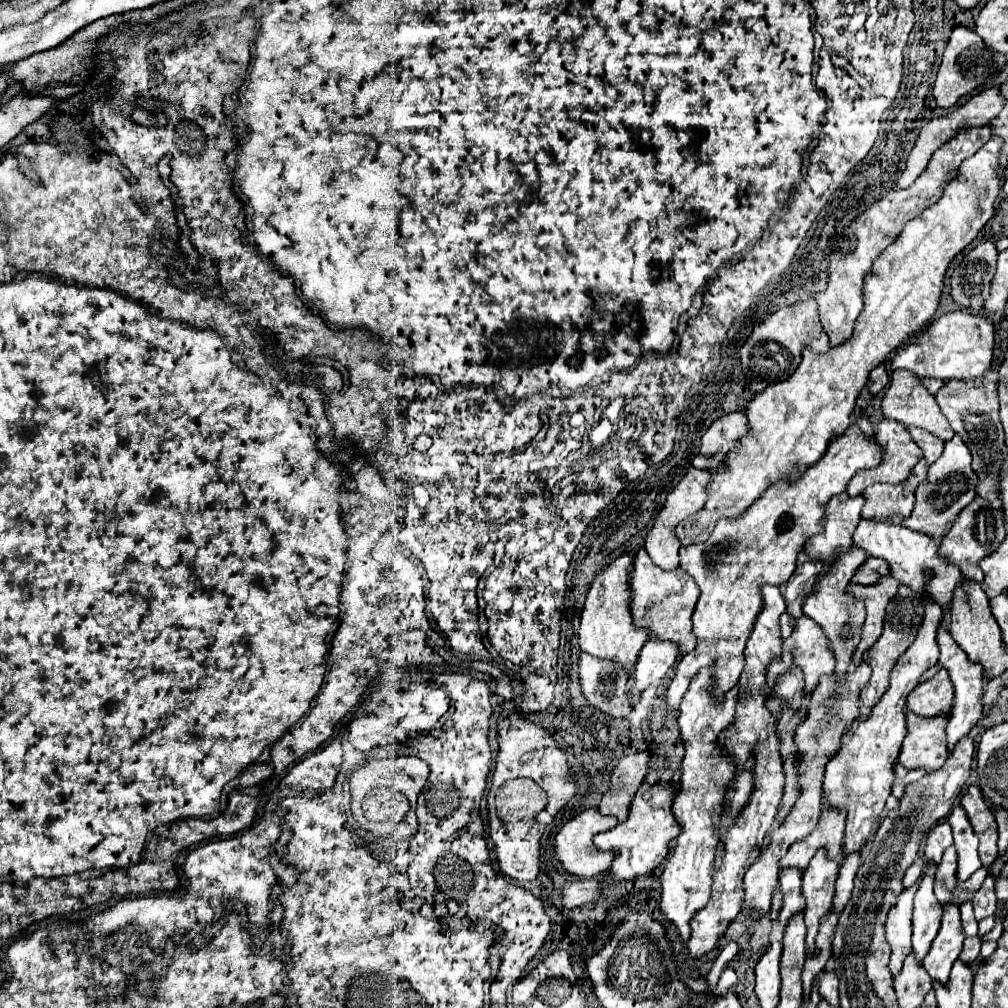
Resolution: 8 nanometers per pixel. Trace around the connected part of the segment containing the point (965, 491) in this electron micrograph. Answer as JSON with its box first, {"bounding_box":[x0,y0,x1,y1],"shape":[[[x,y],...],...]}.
{"bounding_box":[903,434,975,540],"shape":[[[955,434],[953,440],[945,442],[945,450],[941,458],[929,466],[929,474],[925,482],[917,486],[917,502],[909,518],[903,520],[903,526],[909,530],[927,534],[935,540],[941,540],[957,514],[963,510],[963,506],[971,504],[975,498],[975,474],[971,474],[971,454],[963,440]]]}

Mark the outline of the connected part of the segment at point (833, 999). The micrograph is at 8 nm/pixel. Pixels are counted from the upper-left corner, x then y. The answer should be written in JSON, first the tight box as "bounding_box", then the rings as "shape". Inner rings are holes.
{"bounding_box":[819,968,839,1006],"shape":[[[827,968],[819,978],[819,994],[827,998],[833,1006],[839,1006],[839,978],[833,968]]]}

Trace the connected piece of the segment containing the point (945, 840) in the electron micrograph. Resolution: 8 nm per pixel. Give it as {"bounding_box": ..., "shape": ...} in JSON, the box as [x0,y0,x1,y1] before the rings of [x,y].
{"bounding_box":[925,820,953,864],"shape":[[[943,820],[937,826],[933,826],[933,830],[929,832],[927,846],[925,846],[925,856],[939,864],[941,856],[943,856],[943,850],[951,844],[953,844],[953,830],[951,830],[951,824],[947,820]]]}

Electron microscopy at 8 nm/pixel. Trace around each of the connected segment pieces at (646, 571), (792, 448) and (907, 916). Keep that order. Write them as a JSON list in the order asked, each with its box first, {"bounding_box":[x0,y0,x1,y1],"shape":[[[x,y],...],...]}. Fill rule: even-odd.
[{"bounding_box":[631,548,699,654],"shape":[[[641,548],[635,558],[635,568],[631,574],[631,592],[633,592],[631,610],[637,626],[651,628],[655,638],[667,638],[675,642],[681,648],[681,654],[687,654],[695,648],[697,638],[691,632],[691,614],[699,598],[699,586],[685,570],[675,572],[659,570],[651,562],[649,554]],[[685,638],[687,638],[687,652],[685,652]]]},{"bounding_box":[677,136,1003,546],"shape":[[[991,136],[975,156],[967,158],[947,184],[939,202],[909,220],[899,238],[879,254],[865,276],[865,306],[855,320],[851,338],[829,348],[825,354],[815,354],[805,348],[803,362],[791,378],[767,386],[749,402],[745,414],[751,434],[735,448],[727,470],[713,474],[705,508],[677,526],[677,536],[683,546],[707,542],[719,518],[743,514],[743,510],[777,480],[799,478],[799,472],[825,454],[829,440],[849,428],[849,416],[861,388],[867,384],[869,372],[879,366],[891,350],[919,334],[931,320],[939,308],[947,268],[993,216],[993,202],[1001,188],[999,144],[1003,142]]]},{"bounding_box":[885,886,915,976],"shape":[[[911,886],[903,894],[899,894],[897,904],[893,906],[893,910],[885,922],[885,938],[887,938],[887,944],[891,946],[891,958],[889,958],[891,976],[897,976],[901,972],[905,956],[911,954],[913,896],[915,896],[915,886]]]}]

